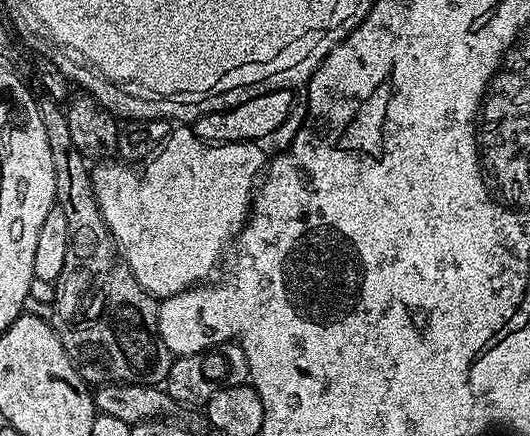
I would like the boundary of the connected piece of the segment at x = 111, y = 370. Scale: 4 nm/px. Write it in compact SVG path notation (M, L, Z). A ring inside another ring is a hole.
M42 97L39 113L43 129L47 132L47 145L51 147L51 161L55 164L56 205L63 208L67 216L67 260L63 260L63 272L59 272L53 290L53 318L51 325L59 336L73 367L89 384L126 382L127 384L147 384L161 386L174 360L167 344L159 336L157 327L158 299L146 292L135 280L129 263L121 257L119 247L113 240L113 233L101 215L97 197L93 195L93 175L90 163L81 155L79 148L71 141L71 128L62 103L50 97Z

